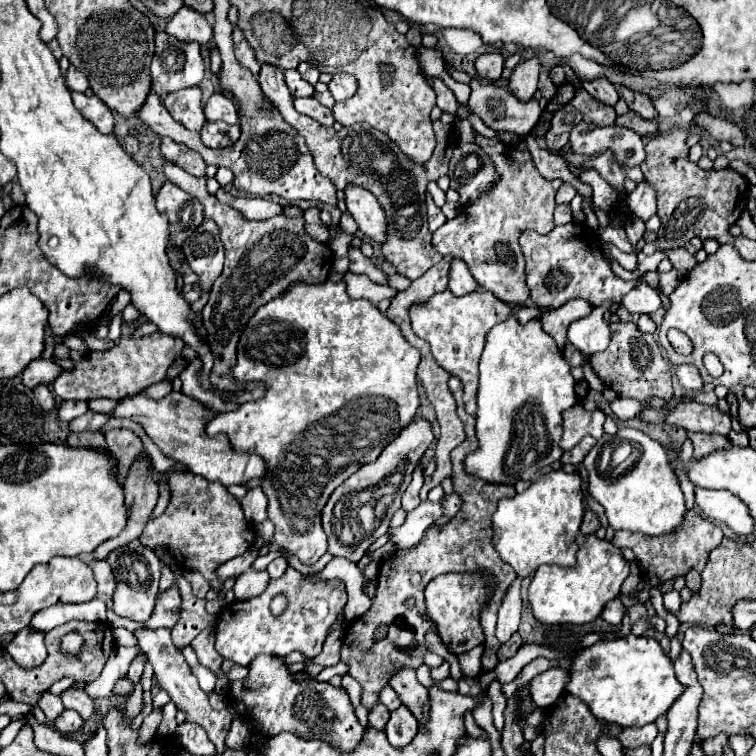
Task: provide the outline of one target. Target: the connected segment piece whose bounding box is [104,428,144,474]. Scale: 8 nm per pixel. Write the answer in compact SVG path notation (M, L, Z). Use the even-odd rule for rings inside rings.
M126 428L108 430L104 436L106 436L108 450L120 460L120 474L128 472L132 460L134 460L140 452L144 452L140 438L138 438L132 430L126 430Z

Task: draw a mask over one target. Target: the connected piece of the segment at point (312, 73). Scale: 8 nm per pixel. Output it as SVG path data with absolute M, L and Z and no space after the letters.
M302 62L302 64L300 64L296 70L298 70L298 72L300 72L300 76L302 76L304 80L308 80L310 84L316 84L316 82L318 82L318 76L320 76L320 72L318 72L316 68L312 68L310 64Z

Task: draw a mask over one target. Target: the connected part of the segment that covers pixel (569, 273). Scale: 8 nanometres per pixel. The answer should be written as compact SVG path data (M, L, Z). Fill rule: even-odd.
M570 222L556 226L544 236L534 230L526 230L520 236L520 248L526 256L526 284L530 288L532 302L540 308L560 308L572 298L584 298L592 306L612 306L620 304L636 284L648 284L652 288L660 286L658 272L646 272L632 282L620 280L612 272L610 260L600 252L596 232L586 224Z

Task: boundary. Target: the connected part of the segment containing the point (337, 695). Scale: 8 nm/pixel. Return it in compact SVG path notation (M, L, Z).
M258 656L250 664L250 674L242 682L232 682L230 688L232 688L232 696L246 704L248 716L262 722L262 728L258 732L262 736L276 736L280 732L292 732L304 740L326 740L338 752L352 752L364 738L366 730L360 726L354 714L354 708L348 700L348 692L342 686L336 688L330 682L314 682L314 680L296 682L292 680L292 674L288 672L284 660L278 660L272 656Z

